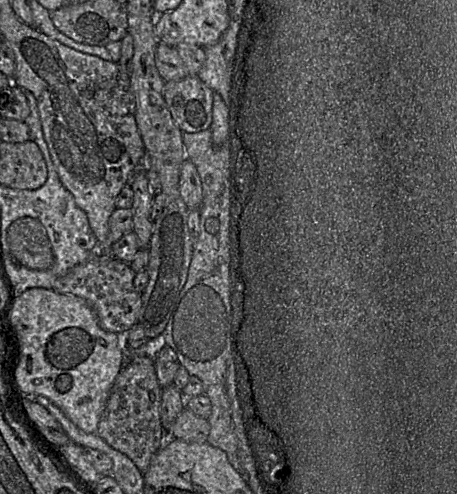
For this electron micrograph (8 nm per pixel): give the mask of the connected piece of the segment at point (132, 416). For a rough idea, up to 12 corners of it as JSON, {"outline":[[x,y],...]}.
{"outline":[[154,357],[117,375],[96,430],[143,473],[171,438]]}

